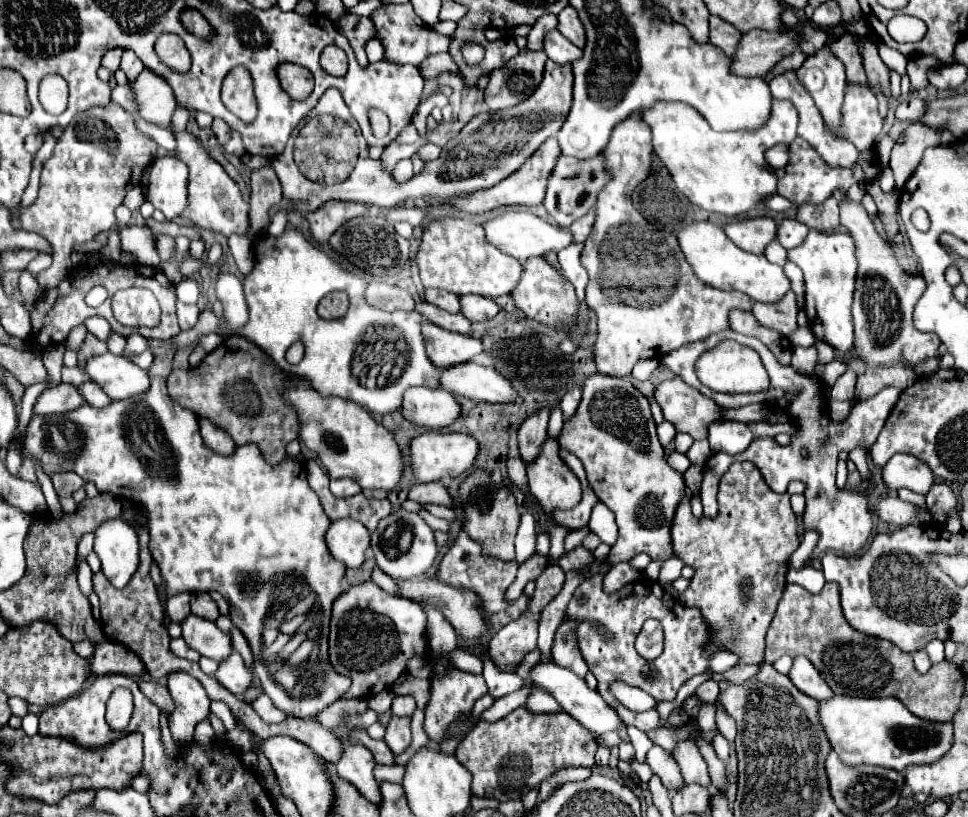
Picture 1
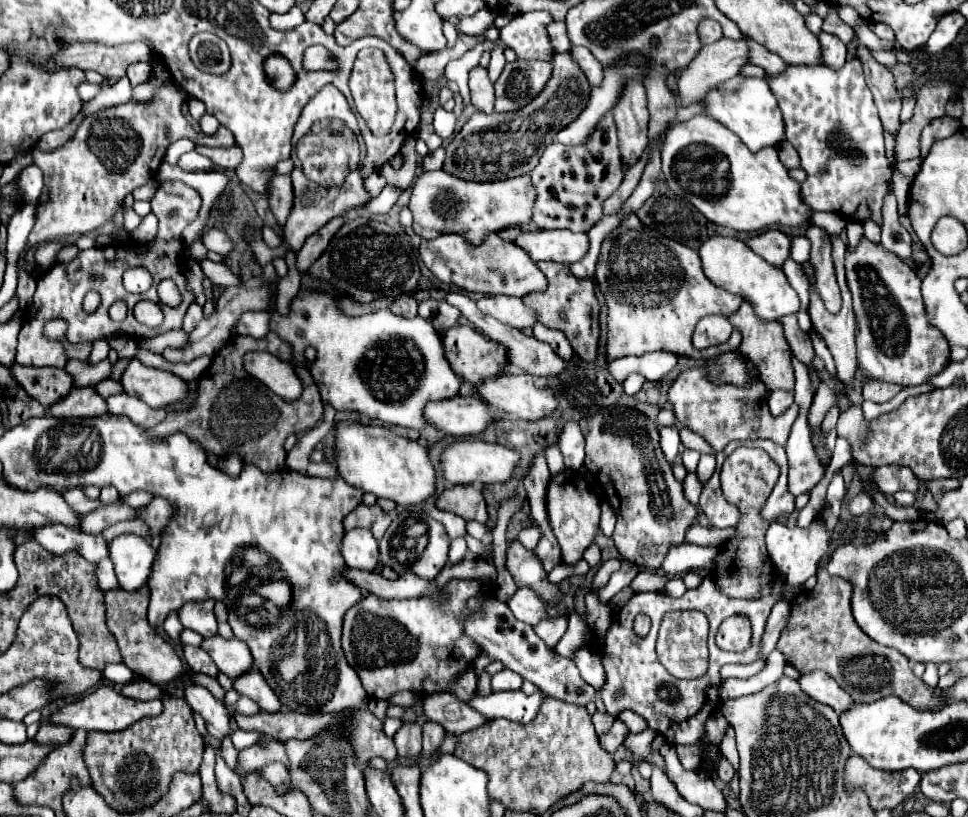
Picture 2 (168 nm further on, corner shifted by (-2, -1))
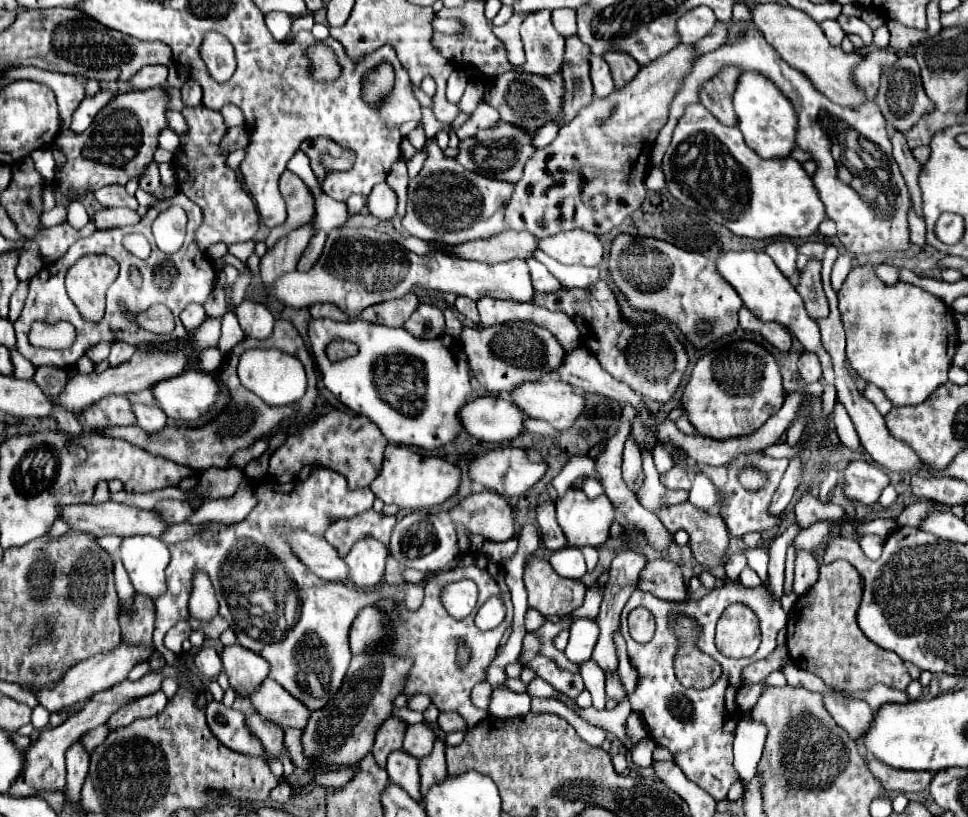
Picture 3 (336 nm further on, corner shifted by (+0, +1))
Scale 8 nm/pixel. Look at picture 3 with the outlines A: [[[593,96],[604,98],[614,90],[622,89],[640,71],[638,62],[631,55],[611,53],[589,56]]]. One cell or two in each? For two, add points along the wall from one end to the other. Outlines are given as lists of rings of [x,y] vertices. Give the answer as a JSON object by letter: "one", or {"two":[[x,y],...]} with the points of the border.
{"A":{"two":[[603,56],[602,58],[609,68],[615,89]]}}

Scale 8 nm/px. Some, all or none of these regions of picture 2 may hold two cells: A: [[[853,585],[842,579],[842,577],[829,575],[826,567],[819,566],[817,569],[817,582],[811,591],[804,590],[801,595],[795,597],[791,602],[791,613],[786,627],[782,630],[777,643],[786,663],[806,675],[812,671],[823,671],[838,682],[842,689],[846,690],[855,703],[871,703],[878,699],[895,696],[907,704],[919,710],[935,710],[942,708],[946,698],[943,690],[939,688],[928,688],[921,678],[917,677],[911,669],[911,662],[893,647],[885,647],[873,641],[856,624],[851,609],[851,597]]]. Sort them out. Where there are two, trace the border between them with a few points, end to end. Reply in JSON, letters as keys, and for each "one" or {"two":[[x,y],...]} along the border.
{"A":"one"}

